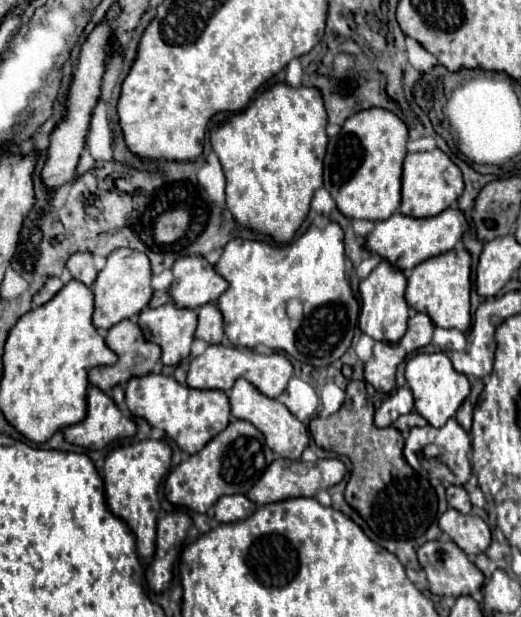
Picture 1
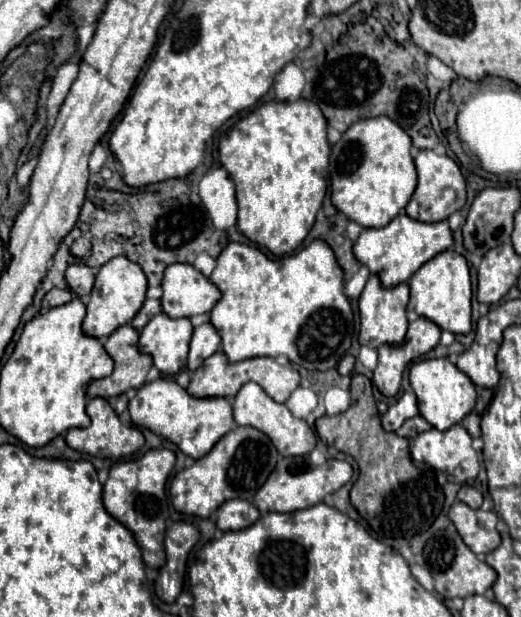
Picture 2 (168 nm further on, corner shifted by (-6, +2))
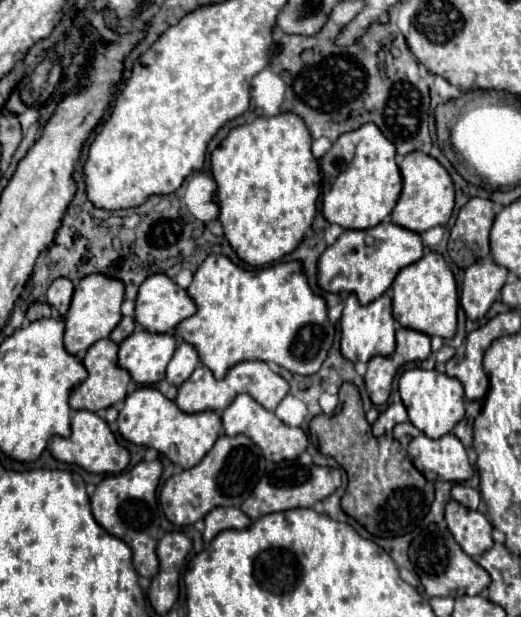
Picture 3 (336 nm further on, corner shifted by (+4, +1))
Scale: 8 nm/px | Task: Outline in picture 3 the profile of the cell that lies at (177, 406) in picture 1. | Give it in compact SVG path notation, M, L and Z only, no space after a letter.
M137 387L119 411L119 433L125 441L141 447L151 447L163 453L181 469L191 469L213 447L221 433L221 419L215 411L183 413L173 401L163 397L155 387Z

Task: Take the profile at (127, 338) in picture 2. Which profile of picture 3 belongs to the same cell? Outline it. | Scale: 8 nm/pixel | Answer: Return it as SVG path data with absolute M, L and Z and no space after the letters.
M101 339L87 351L87 355L83 357L83 365L85 365L89 377L69 397L71 409L75 409L75 411L79 411L79 409L101 411L101 409L107 409L107 407L115 405L117 401L125 399L127 385L129 385L131 377L129 377L129 373L125 369L117 367L117 349L119 347L111 339Z

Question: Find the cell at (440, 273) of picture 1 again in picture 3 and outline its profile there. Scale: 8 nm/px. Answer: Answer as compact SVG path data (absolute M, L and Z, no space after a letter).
M427 251L419 261L401 269L391 285L393 317L401 327L421 331L429 337L439 335L451 339L457 327L457 285L455 277L441 253Z

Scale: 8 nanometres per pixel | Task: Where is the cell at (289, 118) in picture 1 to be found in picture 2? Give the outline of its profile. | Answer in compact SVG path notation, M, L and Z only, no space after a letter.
M281 100L265 102L247 116L243 116L231 130L219 140L219 160L237 186L239 204L239 230L251 240L269 248L275 256L293 252L309 234L315 216L323 204L327 192L327 162L329 162L327 120L319 106L311 100L295 100L295 104L283 104Z

